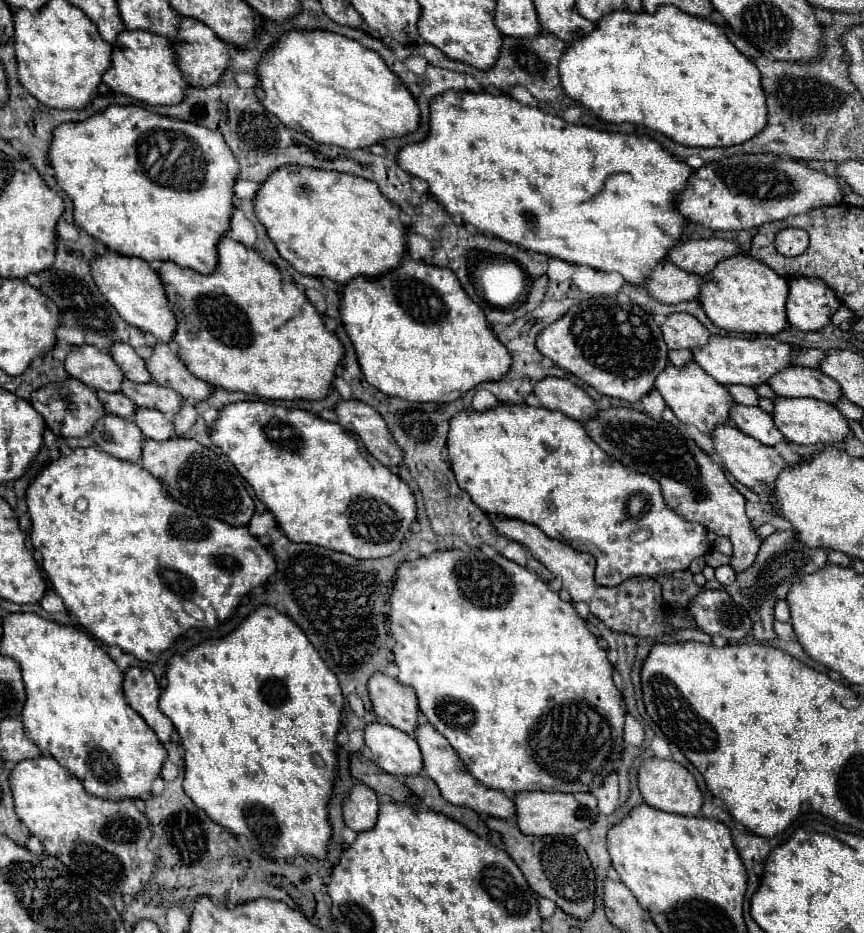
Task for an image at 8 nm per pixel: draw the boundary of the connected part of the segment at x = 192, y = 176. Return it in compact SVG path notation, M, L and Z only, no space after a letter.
M109 106L99 114L89 116L83 122L65 122L59 124L53 132L51 144L49 144L49 166L53 168L53 176L57 186L67 192L67 196L73 200L73 216L75 216L75 224L83 230L87 230L87 234L91 234L95 240L103 242L109 250L125 254L125 256L137 256L143 258L145 262L153 262L153 260L171 260L179 266L197 270L201 274L209 274L215 266L217 266L217 242L219 238L229 230L229 216L233 210L233 178L239 172L239 166L235 166L235 158L229 150L229 146L223 142L223 136L215 130L207 130L203 126L195 126L191 122L179 122L175 118L169 116L159 116L159 114L151 114L141 106Z

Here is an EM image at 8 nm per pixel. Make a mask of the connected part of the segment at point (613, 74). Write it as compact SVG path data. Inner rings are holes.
M661 6L653 14L629 10L605 14L589 34L567 44L559 60L559 76L565 94L593 110L601 120L643 124L683 146L735 146L753 138L767 122L765 94L753 62L727 40L721 28L673 6Z

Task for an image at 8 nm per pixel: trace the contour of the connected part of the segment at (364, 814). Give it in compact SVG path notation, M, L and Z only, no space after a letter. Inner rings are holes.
M355 784L345 796L343 806L341 806L343 822L355 832L373 828L377 820L377 804L379 804L379 798L371 788L363 784Z

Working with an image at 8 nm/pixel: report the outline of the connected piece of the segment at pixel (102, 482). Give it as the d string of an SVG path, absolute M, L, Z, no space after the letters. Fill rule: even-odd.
M75 448L69 454L59 456L59 460L45 464L39 470L39 474L33 478L33 482L29 484L25 492L25 500L27 500L27 510L31 518L31 544L35 552L41 554L41 568L47 574L47 580L53 586L55 594L61 596L67 612L73 614L79 620L79 624L87 628L103 644L109 644L109 646L115 644L123 652L131 652L139 660L145 660L145 662L155 662L159 654L167 650L171 642L177 636L181 636L187 628L195 628L195 626L215 628L219 622L225 622L233 614L233 610L239 606L241 596L245 596L253 586L263 586L267 578L275 572L275 558L269 556L271 552L265 546L261 546L259 540L247 532L245 526L227 526L225 522L219 522L217 518L195 514L193 510L175 502L167 494L163 484L157 478L153 478L143 466L117 460L111 454L105 454L97 448ZM183 602L197 604L197 608L203 612L203 620L195 620L191 614L187 614L183 608Z

